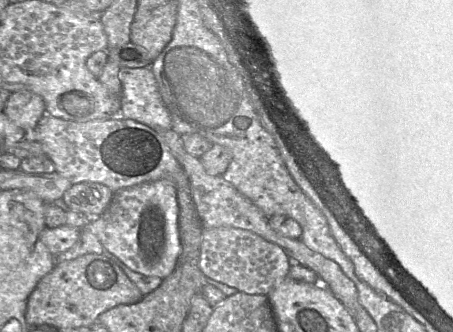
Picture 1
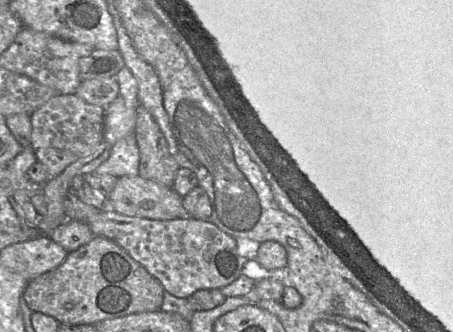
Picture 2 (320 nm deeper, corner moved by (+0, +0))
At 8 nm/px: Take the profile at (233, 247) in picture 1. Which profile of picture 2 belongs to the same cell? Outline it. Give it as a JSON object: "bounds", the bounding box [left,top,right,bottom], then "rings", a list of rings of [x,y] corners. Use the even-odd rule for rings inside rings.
{"bounds":[108,175,186,220],"rings":[[[140,175],[119,177],[109,196],[108,207],[120,214],[153,220],[186,216],[182,196],[173,188]]]}

